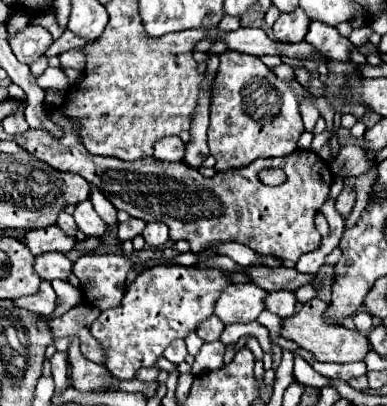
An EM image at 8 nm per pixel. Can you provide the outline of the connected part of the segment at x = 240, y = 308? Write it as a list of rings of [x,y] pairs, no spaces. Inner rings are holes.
[[[247,283],[247,285],[229,285],[225,291],[221,291],[221,297],[215,305],[215,315],[225,323],[249,323],[259,317],[259,313],[265,309],[265,297],[267,291]]]

